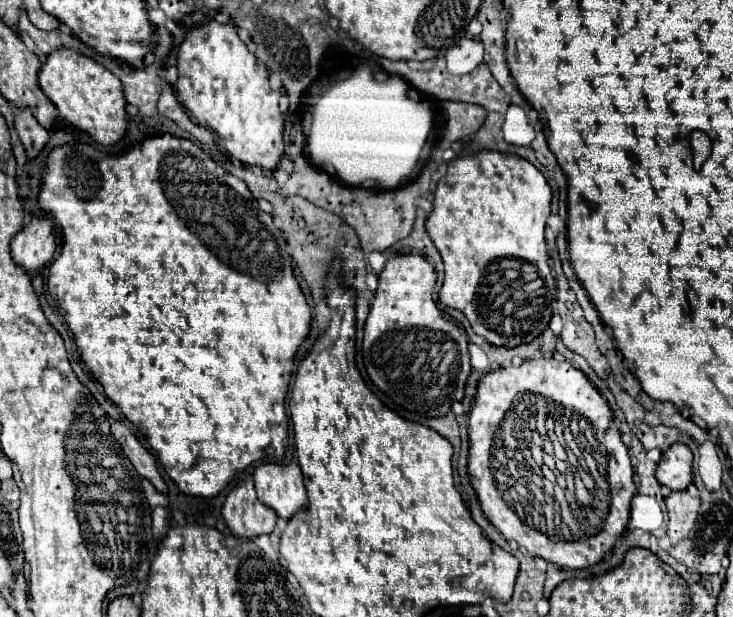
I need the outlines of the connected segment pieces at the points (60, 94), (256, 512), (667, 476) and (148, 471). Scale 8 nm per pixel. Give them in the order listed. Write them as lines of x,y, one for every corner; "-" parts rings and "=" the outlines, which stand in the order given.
56,49
50,53
50,57
46,57
46,63
42,65
40,87
56,105
60,117
76,129
88,133
96,143
114,145
126,135
128,121
122,83
94,59
84,57
72,49
=
252,477
230,491
222,507
222,517
232,535
244,539
260,537
264,533
270,535
276,527
276,513
258,501
=
670,445
658,461
656,479
672,491
684,491
692,483
692,451
684,445
=
112,423
112,435
120,443
122,451
126,453
126,457
132,461
134,469
138,471
138,475
148,479
156,487
156,491
166,495
168,489
166,489
166,483
164,483
162,475
158,473
154,457
140,445
140,441
132,435
132,431
124,423

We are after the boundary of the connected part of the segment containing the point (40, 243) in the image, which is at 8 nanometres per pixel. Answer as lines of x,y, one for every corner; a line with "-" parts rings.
32,217
12,239
12,257
28,273
50,263
56,251
56,231
50,217

